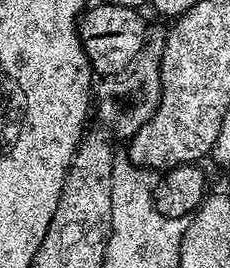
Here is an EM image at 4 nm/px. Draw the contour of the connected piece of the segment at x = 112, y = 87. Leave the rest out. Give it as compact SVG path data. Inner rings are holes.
M151 35L140 50L140 54L136 54L136 58L123 72L115 76L105 77L99 88L97 85L96 112L99 112L114 127L115 133L113 132L113 135L115 137L118 135L129 138L136 135L146 125L148 118L152 118L162 93L160 70L162 69L165 42L165 35ZM125 100L134 100L134 105L131 108L124 109L123 112L118 112L118 104L124 103Z

